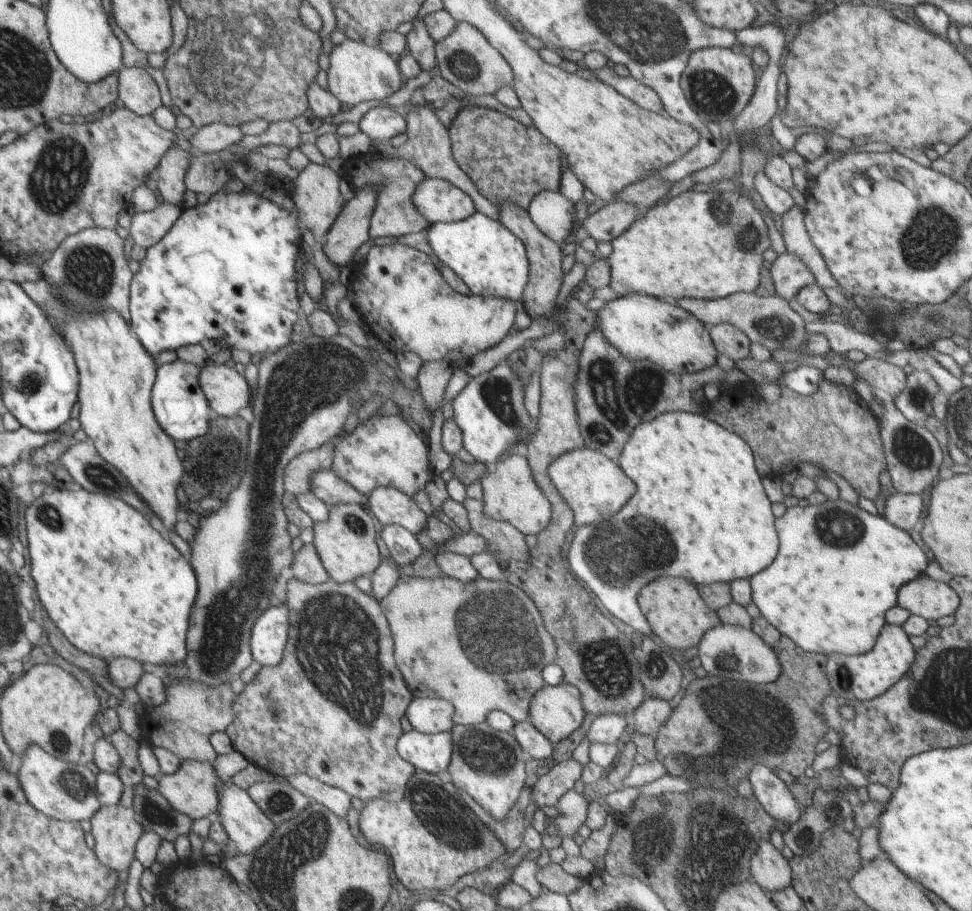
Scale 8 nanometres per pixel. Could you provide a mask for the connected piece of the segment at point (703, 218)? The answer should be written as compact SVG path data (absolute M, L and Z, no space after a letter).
M718 189L717 190L688 190L688 192L684 192L679 196L676 196L676 198L672 198L671 200L668 200L666 204L660 203L657 204L656 206L653 206L652 208L647 209L645 213L643 213L640 217L636 219L636 222L634 222L634 224L632 224L632 226L630 226L630 228L628 228L626 232L620 234L620 236L618 236L618 238L615 238L615 240L612 242L613 252L611 255L608 255L605 258L606 262L608 262L608 266L610 266L610 284L609 284L610 289L615 294L617 294L617 296L626 295L628 293L641 293L642 295L649 295L652 297L661 298L662 300L668 300L673 302L682 298L698 298L698 299L700 298L702 300L714 300L714 299L726 298L731 294L736 294L741 292L745 292L745 293L755 292L756 288L758 288L758 284L760 284L760 268L762 268L762 265L767 264L766 261L764 260L764 254L763 253L760 254L760 246L755 246L759 243L760 240L758 234L760 234L760 237L762 237L761 233L760 232L758 233L757 229L752 225L752 214L756 214L756 212L750 212L750 206L756 203L757 203L756 196L751 195L750 197L749 196L744 197L744 194L736 194L734 190L732 190L732 192L718 192Z

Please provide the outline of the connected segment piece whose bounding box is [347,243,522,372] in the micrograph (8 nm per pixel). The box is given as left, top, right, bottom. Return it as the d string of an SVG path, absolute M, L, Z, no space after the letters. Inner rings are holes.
M401 243L374 245L364 264L355 264L351 269L352 279L347 287L347 298L351 299L354 308L362 315L365 328L379 341L380 336L383 336L380 332L386 330L394 340L397 350L414 352L425 363L448 361L453 372L465 370L471 358L500 344L508 333L513 332L516 312L522 309L520 305L504 298L460 294L444 280L441 272L434 266L431 255Z

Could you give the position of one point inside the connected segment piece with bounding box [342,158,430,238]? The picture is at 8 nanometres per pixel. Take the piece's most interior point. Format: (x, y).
(395, 180)

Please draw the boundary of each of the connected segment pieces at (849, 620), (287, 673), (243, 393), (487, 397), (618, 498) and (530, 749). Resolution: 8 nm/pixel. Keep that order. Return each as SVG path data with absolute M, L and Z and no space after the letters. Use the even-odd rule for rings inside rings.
M841 499L835 501L825 501L817 506L795 506L787 508L786 514L775 518L776 534L779 538L779 549L774 558L774 562L761 570L758 574L749 578L752 601L760 610L761 615L780 632L786 634L796 646L800 646L806 652L821 652L825 655L831 653L840 653L843 655L854 656L859 654L866 654L870 652L876 644L882 627L885 625L885 614L897 605L898 591L904 584L916 580L920 575L924 575L929 565L928 558L924 550L918 546L916 542L910 537L910 533L900 530L891 522L888 522L881 515L872 515L847 501Z
M291 578L287 582L286 604L288 604L288 614L290 614L290 628L288 628L288 640L284 648L282 662L278 666L261 667L256 677L245 686L243 692L236 696L236 704L234 711L236 712L236 720L232 726L228 726L225 733L234 742L234 751L243 754L250 762L256 763L260 768L264 768L273 775L283 778L292 778L292 774L307 774L309 777L321 780L328 786L338 787L347 792L351 797L360 798L362 802L367 803L372 799L384 799L392 803L398 803L405 797L406 786L412 778L416 768L413 764L406 762L397 751L397 740L402 734L400 720L404 716L409 702L413 699L411 690L408 688L405 680L401 676L400 670L396 664L393 650L393 636L390 630L389 622L384 616L380 603L373 595L367 595L362 592L353 582L345 582L340 584L334 579L328 579L322 584L312 585L308 582L302 582L298 578ZM348 638L356 640L354 646L360 648L348 648L350 642ZM352 660L356 664L356 670L360 676L364 676L368 690L352 690Z
M209 361L201 367L199 384L216 415L231 419L240 409L252 406L252 390L232 364L217 365Z
M507 359L496 368L472 377L453 399L453 418L462 430L463 447L476 461L492 467L510 454L512 447L528 443L530 436L534 436L536 422L528 414L524 403L524 382L514 374Z
M588 447L571 450L551 460L547 471L548 478L572 509L574 529L592 524L597 526L604 520L616 516L637 489L637 484L622 472L618 463Z
M529 719L515 723L513 737L518 741L527 758L536 758L536 760L544 758L551 761L553 744Z

